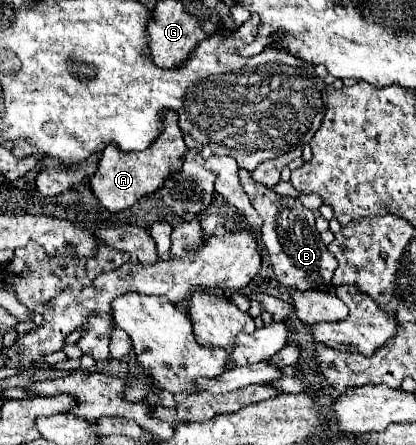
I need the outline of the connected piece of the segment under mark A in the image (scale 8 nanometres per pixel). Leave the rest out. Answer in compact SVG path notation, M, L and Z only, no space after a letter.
M166 111L163 117L163 133L145 151L123 153L115 147L103 149L101 159L97 163L97 171L91 177L91 191L109 213L129 209L141 197L157 191L161 187L161 183L165 181L165 177L181 167L181 159L187 151L187 145L183 143L183 133L179 129L178 118L176 111Z

